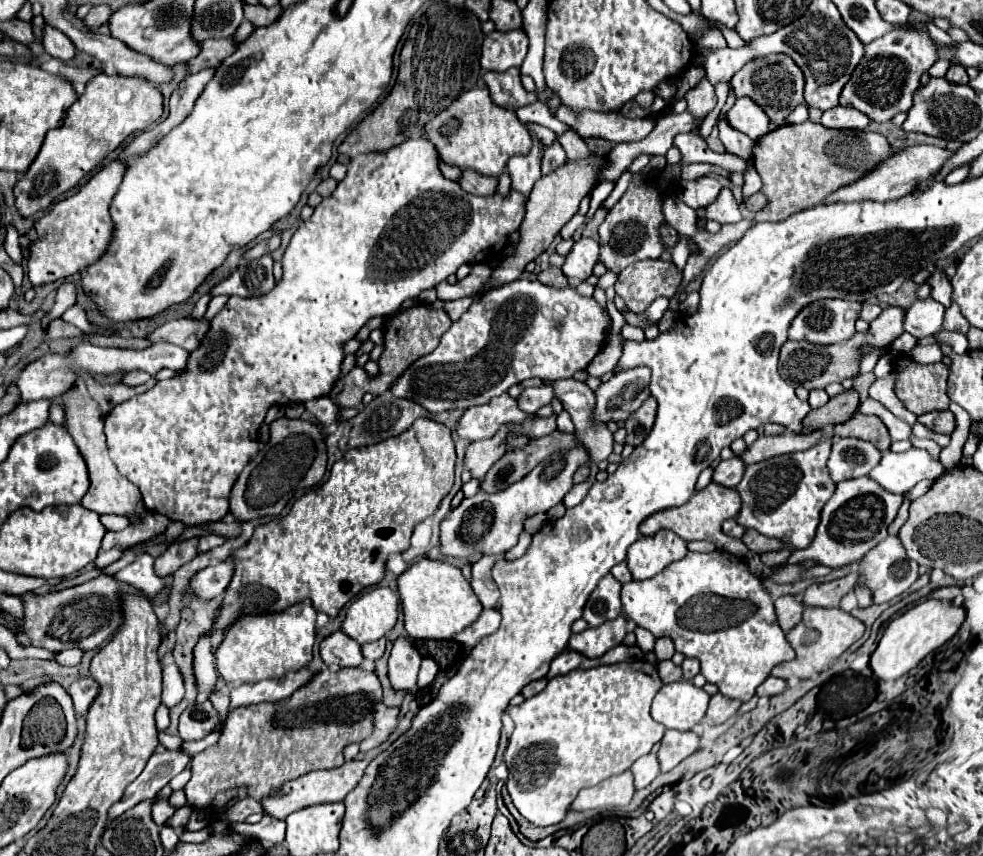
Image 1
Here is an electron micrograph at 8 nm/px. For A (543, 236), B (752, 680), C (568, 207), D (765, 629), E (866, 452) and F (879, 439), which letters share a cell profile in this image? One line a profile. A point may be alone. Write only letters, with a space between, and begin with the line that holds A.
A C
B D
E
F

